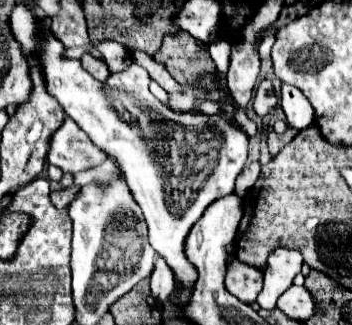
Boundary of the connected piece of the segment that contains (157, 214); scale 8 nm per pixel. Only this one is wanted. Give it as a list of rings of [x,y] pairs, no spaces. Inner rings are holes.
[[[47,25],[45,29],[47,29],[47,35],[39,47],[39,53],[43,53],[39,55],[39,59],[43,65],[43,75],[45,75],[49,93],[61,103],[65,113],[89,135],[89,139],[97,147],[101,147],[107,155],[115,157],[117,167],[123,171],[127,185],[131,189],[131,195],[139,203],[145,215],[145,221],[149,225],[151,247],[165,259],[165,263],[173,271],[175,283],[179,287],[177,299],[173,303],[179,307],[187,305],[187,299],[191,297],[191,291],[197,279],[197,271],[193,263],[189,263],[189,259],[185,257],[183,243],[193,223],[203,215],[203,211],[213,201],[235,193],[235,179],[247,161],[249,139],[235,123],[233,107],[229,103],[221,103],[225,111],[223,117],[185,115],[185,113],[177,115],[165,107],[165,121],[155,121],[157,125],[165,129],[165,135],[145,137],[145,129],[139,125],[137,119],[129,115],[129,107],[139,107],[141,111],[147,111],[147,107],[155,107],[155,99],[151,97],[147,89],[151,81],[149,73],[137,63],[131,63],[125,71],[109,75],[107,83],[99,83],[81,67],[79,61],[61,59],[61,53],[65,47],[49,33]],[[177,129],[181,131],[193,129],[195,133],[211,129],[213,131],[211,151],[201,157],[195,155],[191,159],[183,159],[181,155],[177,155],[177,149],[171,149],[165,145],[167,139],[173,139],[173,131]]]

